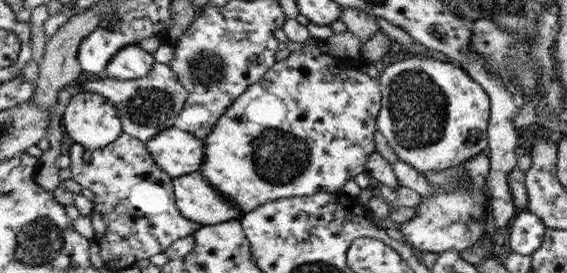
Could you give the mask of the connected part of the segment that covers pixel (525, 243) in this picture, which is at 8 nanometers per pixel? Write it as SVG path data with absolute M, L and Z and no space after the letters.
M523 210L507 228L512 252L533 255L542 246L546 234L546 225L535 213Z

